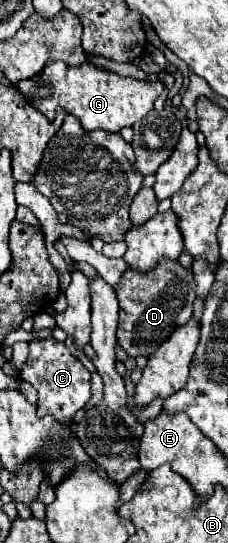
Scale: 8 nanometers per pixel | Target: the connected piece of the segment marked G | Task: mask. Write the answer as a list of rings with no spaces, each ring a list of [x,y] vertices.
[[[50,61],[44,65],[44,69],[38,75],[18,81],[16,89],[38,111],[42,111],[44,99],[56,101],[66,113],[74,115],[86,131],[102,129],[108,133],[118,133],[124,127],[132,127],[152,109],[154,101],[164,91],[164,83],[162,81],[148,83],[130,77],[118,77],[114,73],[96,69],[92,63],[68,67],[62,61]]]

